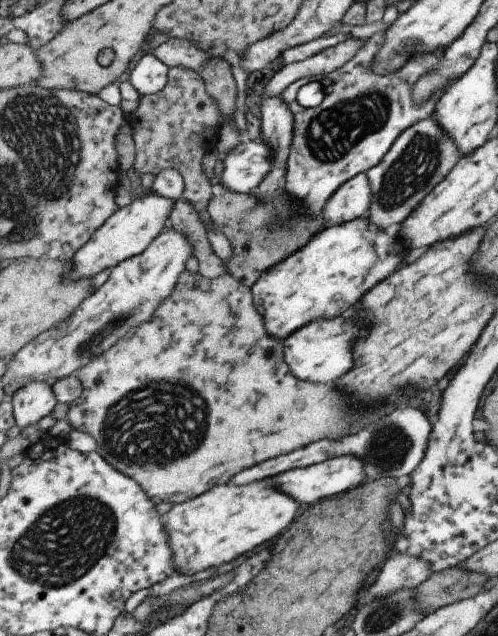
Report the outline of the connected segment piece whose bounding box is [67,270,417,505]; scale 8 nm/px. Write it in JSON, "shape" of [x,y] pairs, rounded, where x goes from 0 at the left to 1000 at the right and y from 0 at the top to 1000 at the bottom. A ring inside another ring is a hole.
{"shape":[[[400,425],[396,428],[371,426],[359,440],[359,450],[337,465],[337,470],[323,476],[313,487],[311,500],[295,508],[281,509],[265,520],[259,520],[247,533],[237,535],[231,544],[225,544],[209,558],[193,560],[183,571],[173,572],[155,585],[153,591],[167,602],[167,619],[139,637],[137,660],[143,675],[177,681],[195,695],[193,709],[203,712],[211,723],[217,723],[235,739],[251,744],[255,748],[267,750],[287,770],[297,777],[299,783],[311,792],[323,789],[339,789],[345,794],[359,794],[371,788],[396,783],[432,767],[436,763],[456,761],[472,745],[480,745],[484,739],[502,737],[512,730],[536,726],[544,720],[576,715],[596,704],[608,704],[616,698],[624,698],[629,692],[645,692],[645,689],[689,690],[693,684],[707,684],[713,678],[739,671],[739,667],[767,659],[779,653],[789,642],[797,642],[797,635],[821,635],[825,629],[833,629],[833,613],[821,613],[817,623],[785,623],[785,635],[769,638],[757,645],[709,645],[705,635],[697,632],[697,626],[673,613],[673,607],[653,602],[629,604],[624,599],[602,597],[588,588],[586,579],[570,564],[572,535],[548,531],[532,513],[530,497],[514,484],[510,459],[490,442],[476,440],[476,436],[464,434],[464,429],[452,429],[436,437],[422,439],[408,434]]]}

